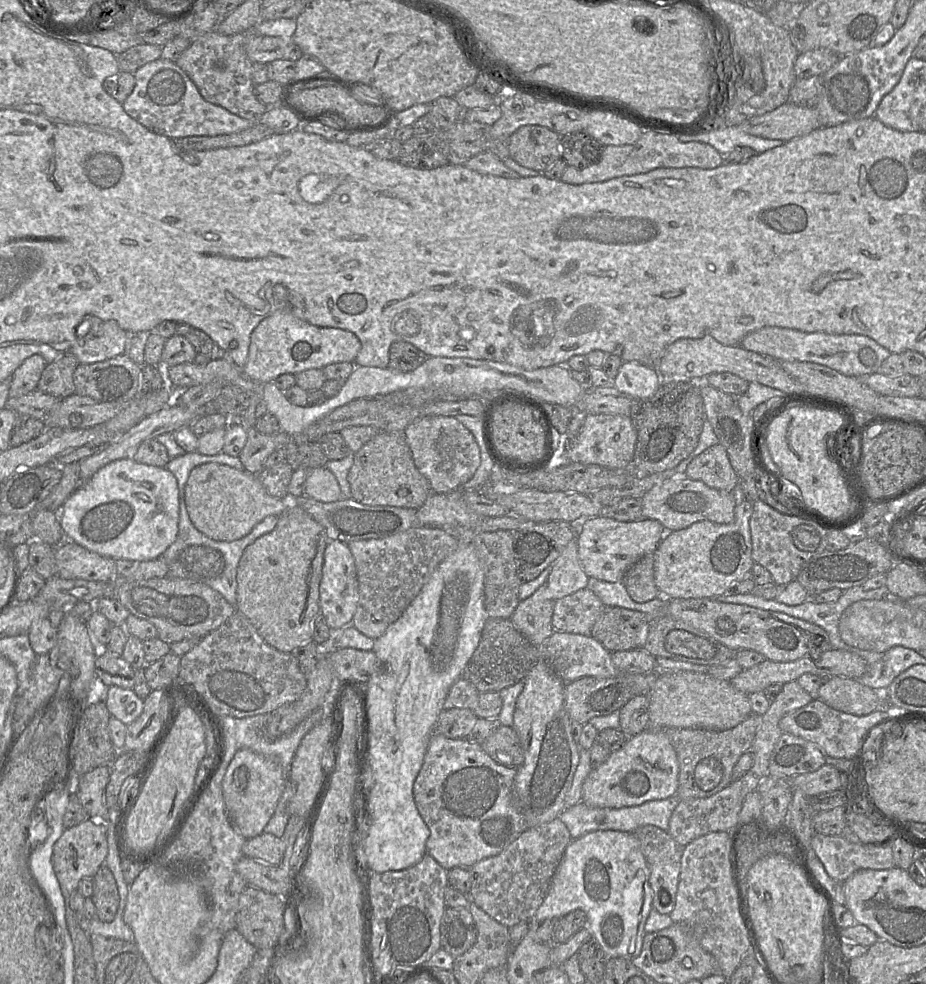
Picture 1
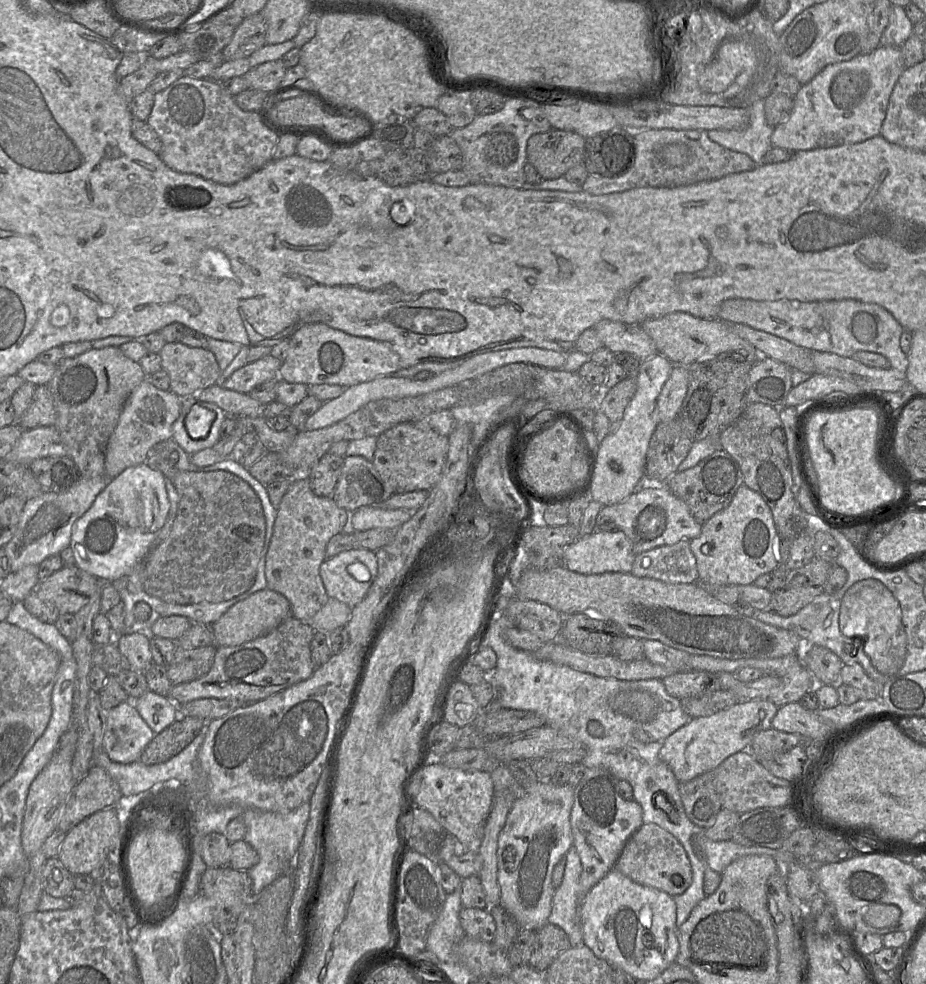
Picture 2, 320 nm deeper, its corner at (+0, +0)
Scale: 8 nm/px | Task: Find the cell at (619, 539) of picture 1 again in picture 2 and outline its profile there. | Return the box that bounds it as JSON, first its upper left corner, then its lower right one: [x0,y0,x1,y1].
[564,530,636,575]

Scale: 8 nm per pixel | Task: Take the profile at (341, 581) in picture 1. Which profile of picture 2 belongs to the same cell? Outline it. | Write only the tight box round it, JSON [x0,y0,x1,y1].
[319,547,377,608]

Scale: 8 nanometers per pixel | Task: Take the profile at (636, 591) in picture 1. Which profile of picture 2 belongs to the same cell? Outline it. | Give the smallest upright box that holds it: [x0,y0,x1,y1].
[630,539,698,584]

